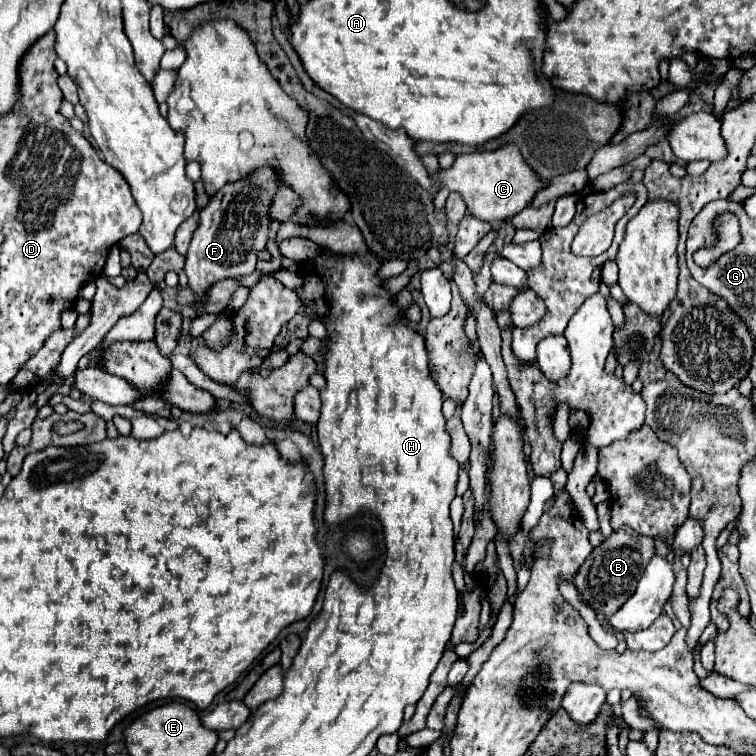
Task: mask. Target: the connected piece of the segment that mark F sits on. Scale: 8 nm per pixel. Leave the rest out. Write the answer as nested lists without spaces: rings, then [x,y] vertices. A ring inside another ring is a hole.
[[[261,167],[261,171],[253,171],[249,179],[239,179],[237,183],[227,183],[209,199],[209,203],[199,211],[199,227],[193,233],[185,273],[189,277],[189,289],[197,291],[197,317],[205,315],[205,291],[213,287],[213,283],[227,277],[243,277],[255,271],[259,261],[257,253],[267,249],[267,233],[269,233],[269,203],[273,203],[273,195],[281,179],[277,179],[277,171],[273,167]]]

